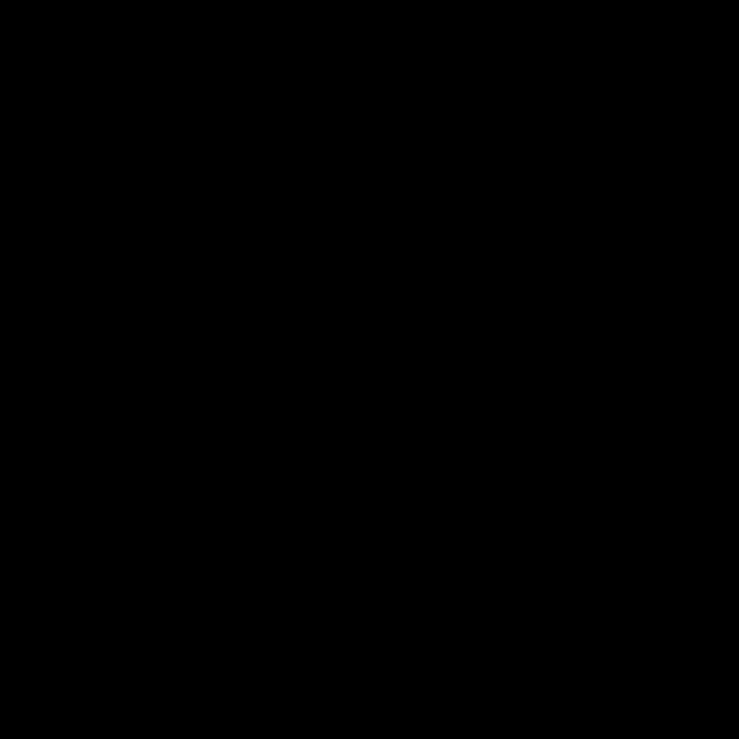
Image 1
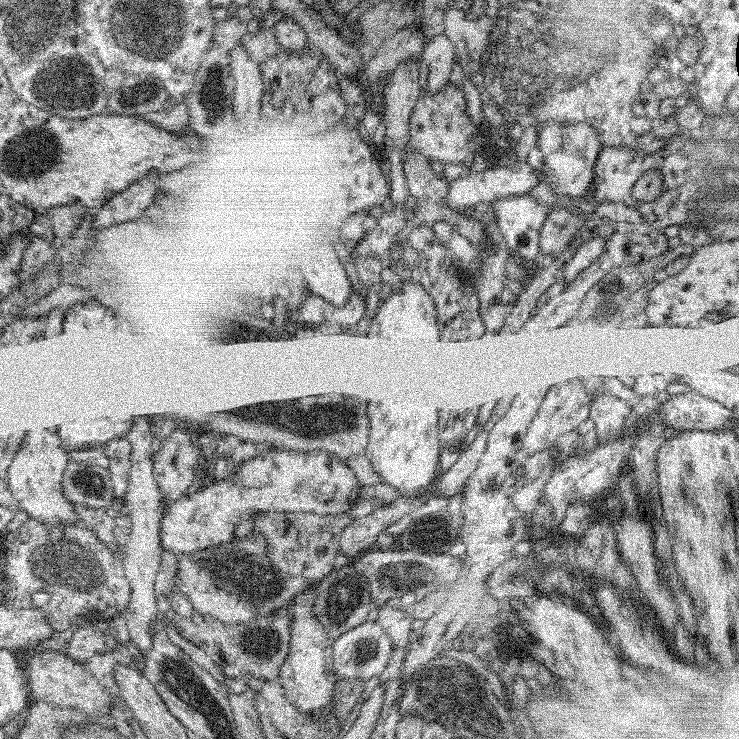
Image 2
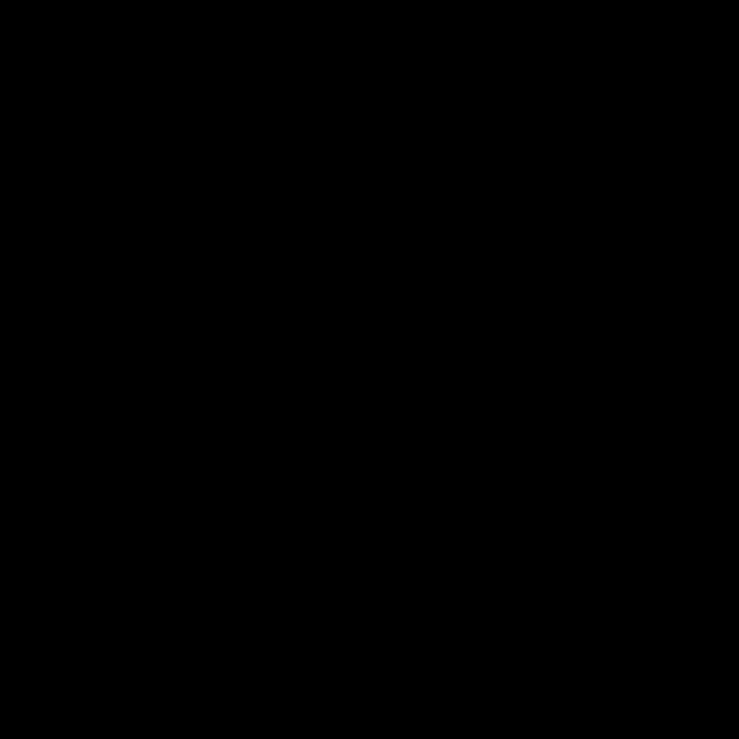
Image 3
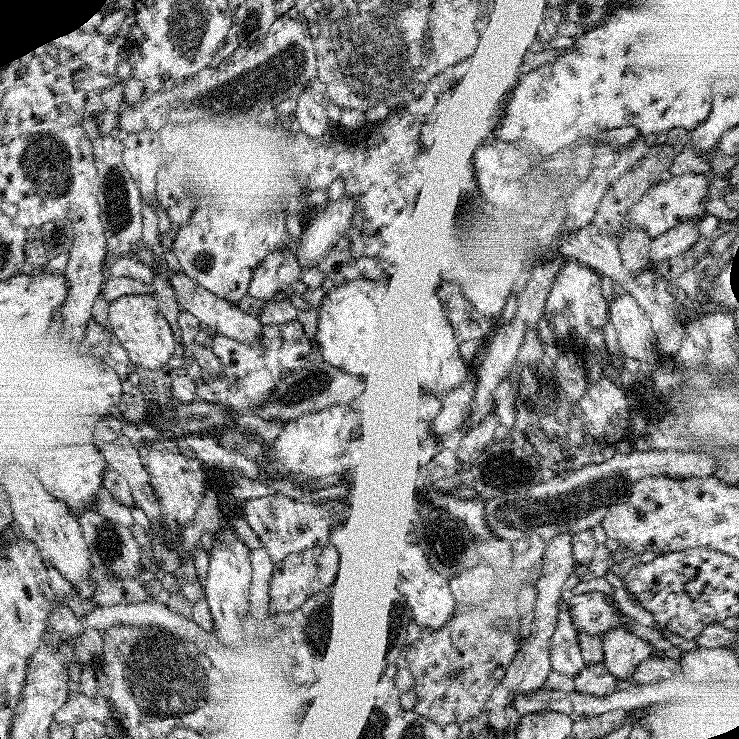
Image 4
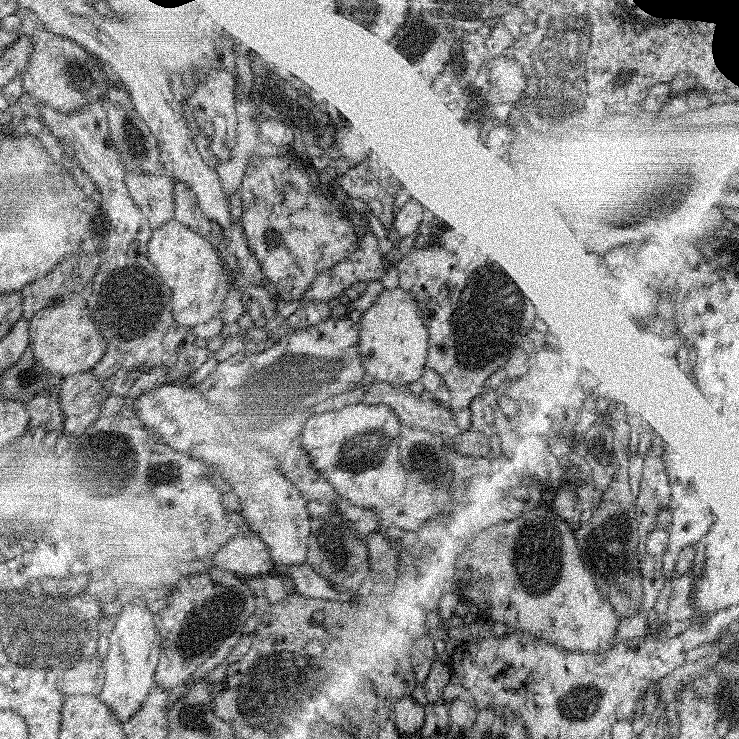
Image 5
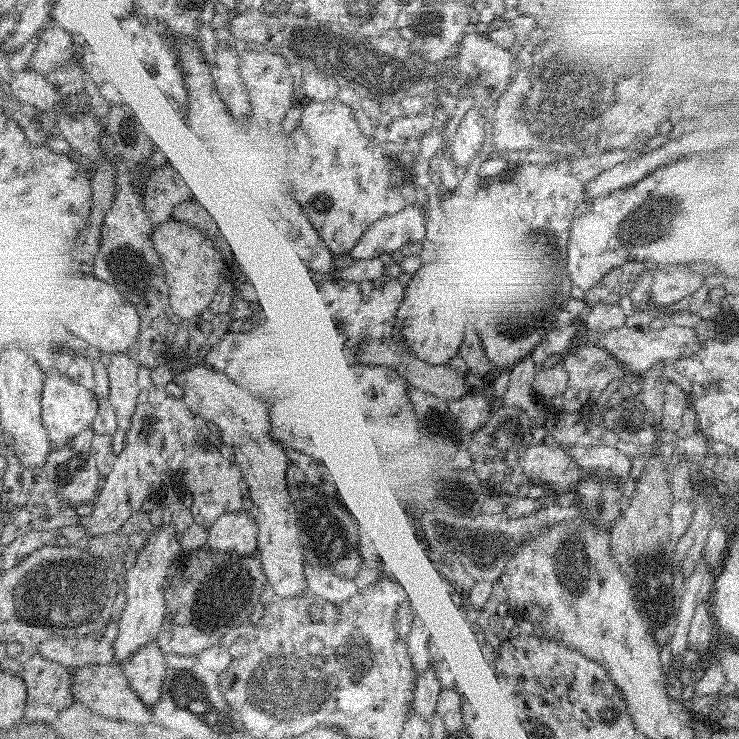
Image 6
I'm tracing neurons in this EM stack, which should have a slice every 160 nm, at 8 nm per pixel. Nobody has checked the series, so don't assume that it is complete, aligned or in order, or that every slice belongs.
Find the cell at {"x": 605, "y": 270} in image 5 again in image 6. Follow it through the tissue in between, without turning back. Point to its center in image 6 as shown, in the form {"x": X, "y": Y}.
{"x": 607, "y": 317}

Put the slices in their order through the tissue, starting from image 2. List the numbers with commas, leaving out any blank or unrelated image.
2, 4, 6, 5

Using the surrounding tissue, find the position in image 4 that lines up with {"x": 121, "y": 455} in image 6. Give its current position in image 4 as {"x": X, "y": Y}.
{"x": 138, "y": 506}

